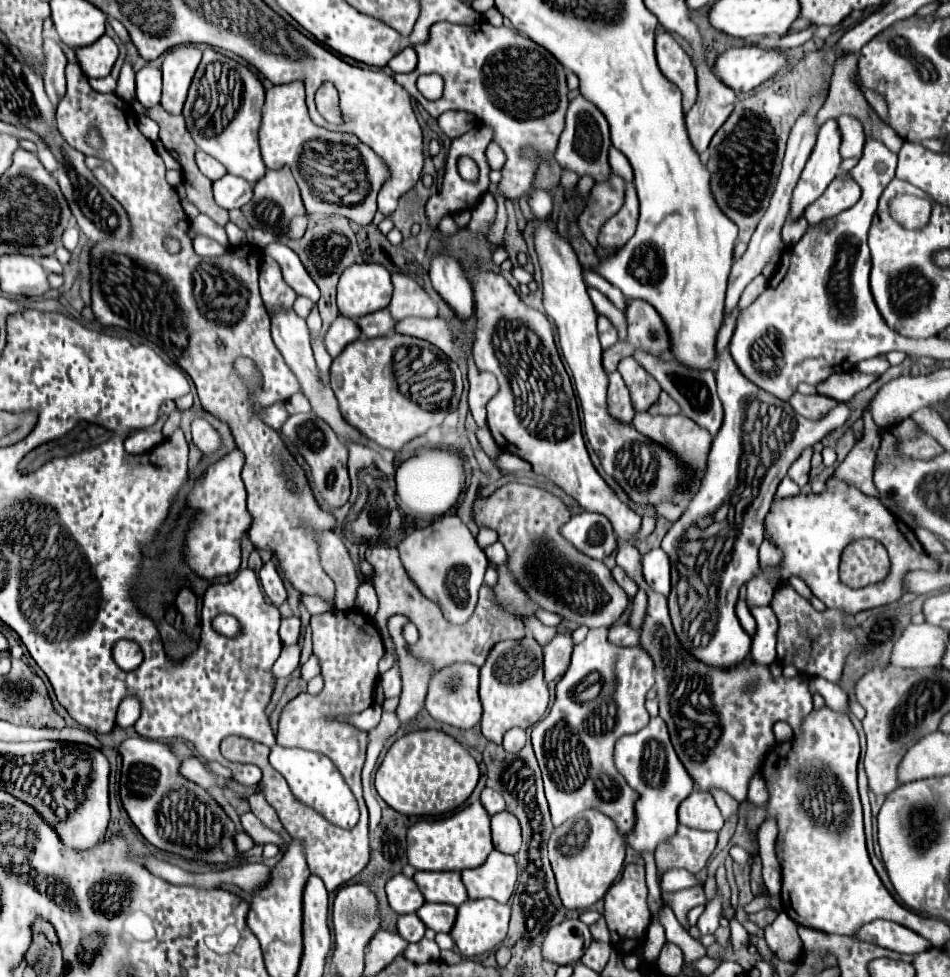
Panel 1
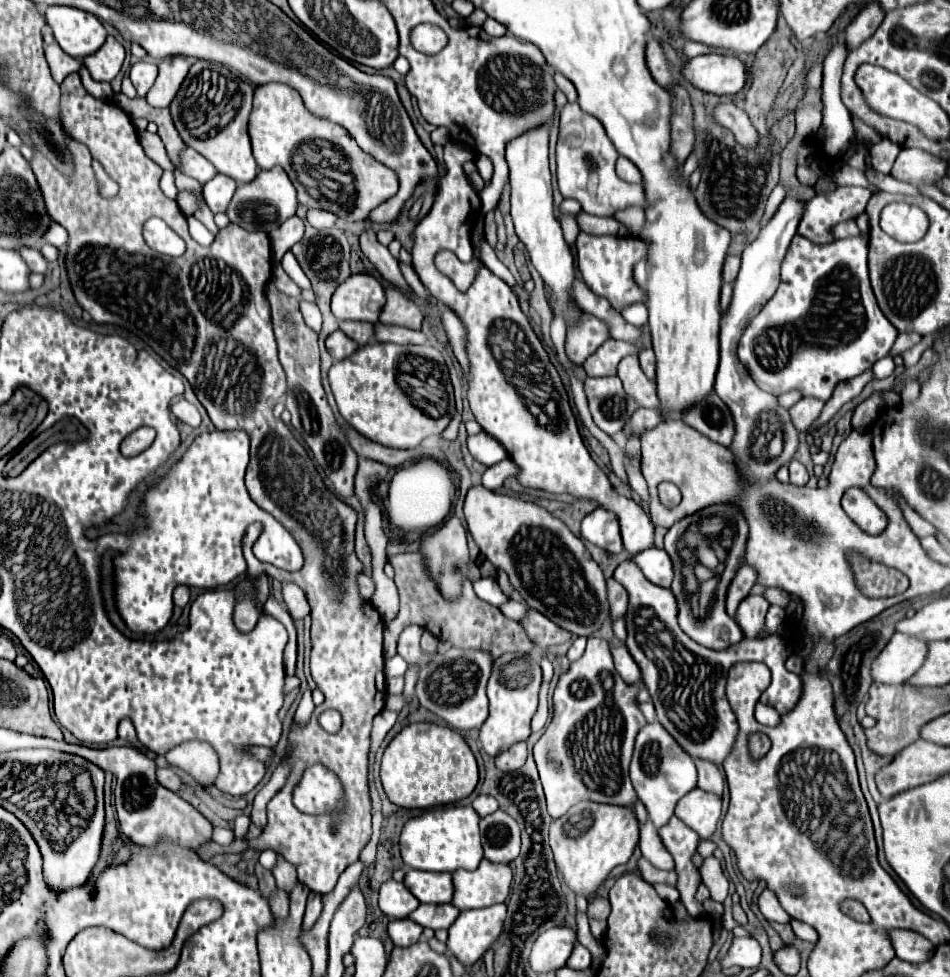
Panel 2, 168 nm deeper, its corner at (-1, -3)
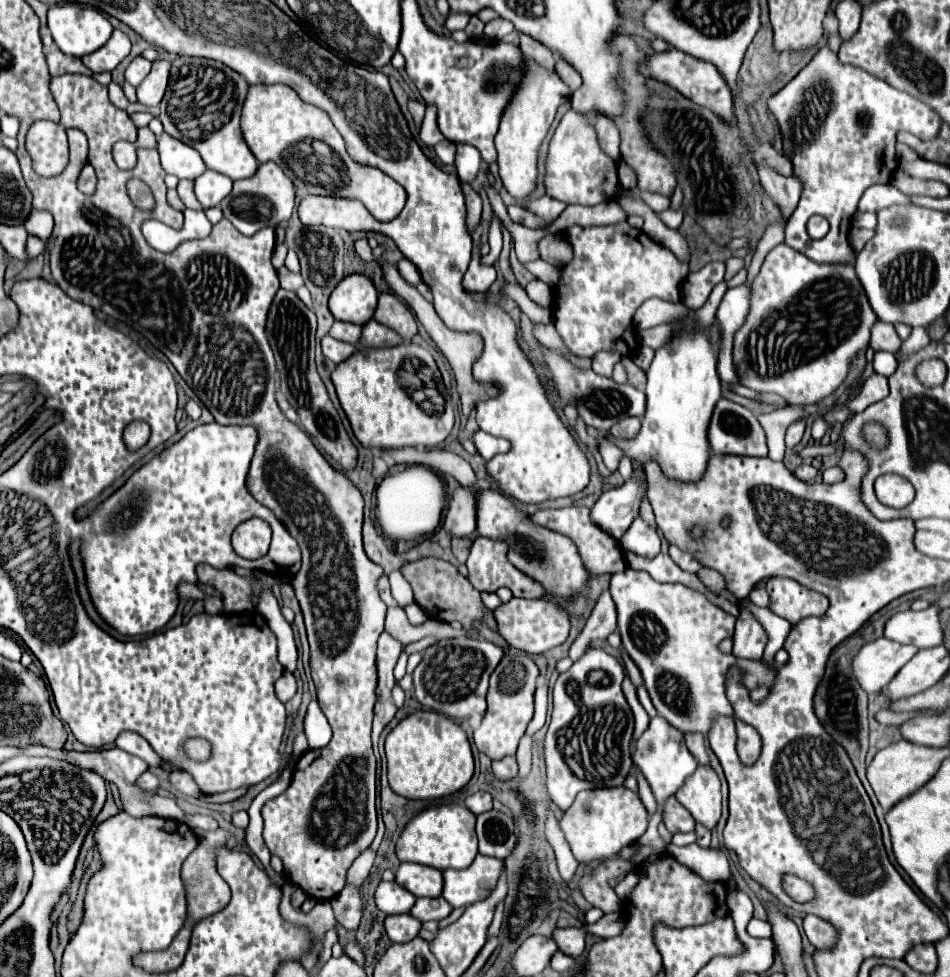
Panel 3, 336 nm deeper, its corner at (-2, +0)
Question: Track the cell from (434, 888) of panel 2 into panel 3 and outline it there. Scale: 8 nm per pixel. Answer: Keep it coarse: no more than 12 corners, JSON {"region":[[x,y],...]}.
{"region":[[400,863],[396,883],[416,897],[440,897],[442,871]]}

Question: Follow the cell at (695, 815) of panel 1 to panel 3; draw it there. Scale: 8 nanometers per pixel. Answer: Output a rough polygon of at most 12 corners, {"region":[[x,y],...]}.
{"region":[[698,767],[676,793],[696,823],[720,819],[720,779]]}

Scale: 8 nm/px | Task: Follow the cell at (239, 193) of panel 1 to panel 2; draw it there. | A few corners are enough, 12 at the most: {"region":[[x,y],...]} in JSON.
{"region":[[217,174],[203,186],[211,212],[225,212],[237,182]]}

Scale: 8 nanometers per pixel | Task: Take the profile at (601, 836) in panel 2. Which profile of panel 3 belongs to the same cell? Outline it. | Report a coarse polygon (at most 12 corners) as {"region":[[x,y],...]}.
{"region":[[626,787],[582,791],[558,821],[580,865],[634,845],[648,827]]}

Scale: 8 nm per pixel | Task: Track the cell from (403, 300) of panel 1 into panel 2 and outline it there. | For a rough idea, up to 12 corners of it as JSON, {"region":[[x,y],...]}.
{"region":[[393,286],[379,322],[421,328],[419,306]]}

